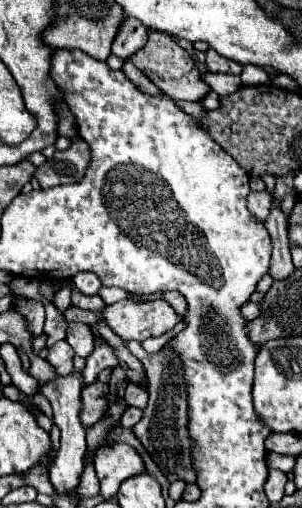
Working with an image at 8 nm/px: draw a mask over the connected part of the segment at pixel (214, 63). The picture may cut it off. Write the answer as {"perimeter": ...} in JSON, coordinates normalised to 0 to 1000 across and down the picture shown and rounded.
{"perimeter":[[[689,96],[682,100],[682,128],[695,144],[768,144],[768,148],[795,148],[801,128],[768,120],[768,116],[742,116],[735,108],[715,108],[715,100]]]}

